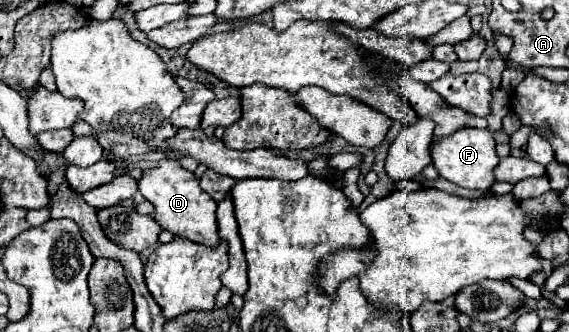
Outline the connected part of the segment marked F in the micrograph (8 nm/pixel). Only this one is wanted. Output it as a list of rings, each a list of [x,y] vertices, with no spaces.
[[[465,128],[455,134],[443,138],[431,148],[433,166],[439,170],[439,176],[467,190],[491,190],[495,184],[493,168],[499,164],[499,156],[495,152],[495,140],[489,130]]]

